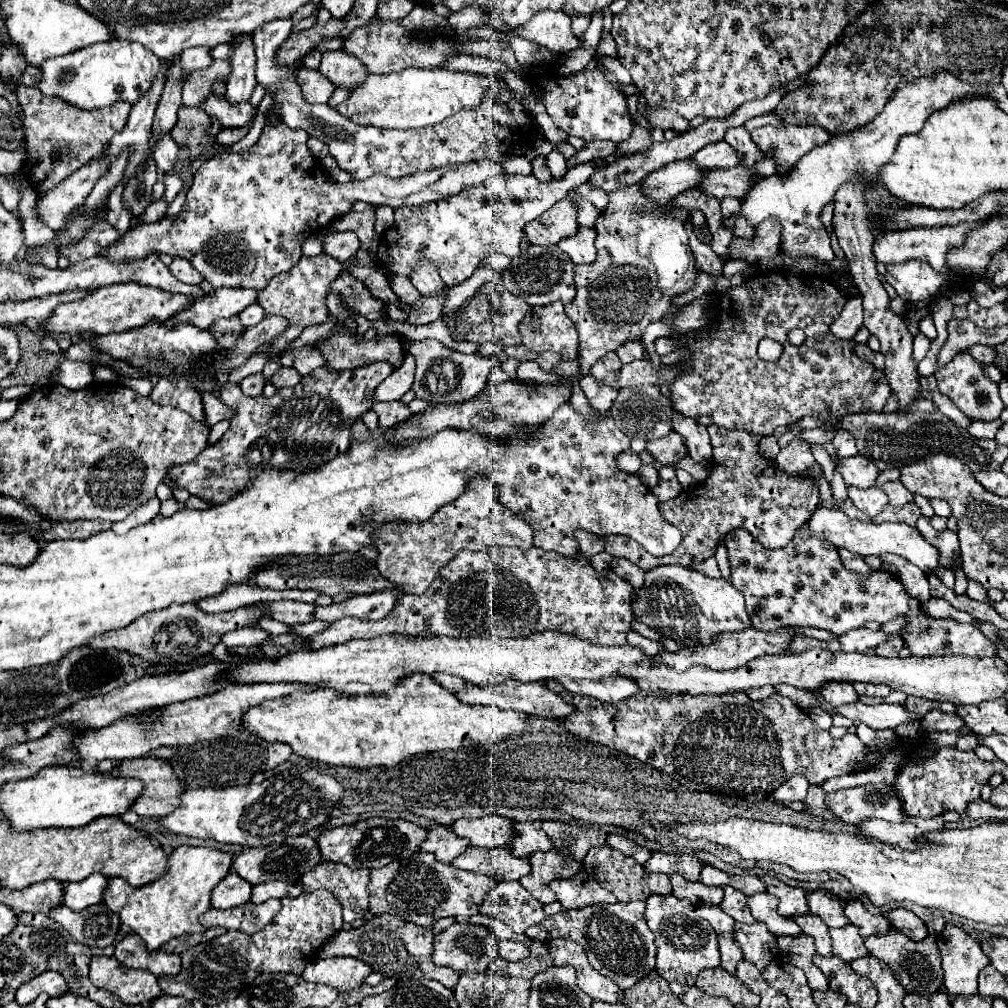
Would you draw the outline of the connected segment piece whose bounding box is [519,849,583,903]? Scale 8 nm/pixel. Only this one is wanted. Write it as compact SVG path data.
M547 851L547 853L533 853L529 857L531 873L523 877L519 883L541 903L553 903L555 893L549 889L553 879L565 879L583 871L583 863L563 855L561 851Z

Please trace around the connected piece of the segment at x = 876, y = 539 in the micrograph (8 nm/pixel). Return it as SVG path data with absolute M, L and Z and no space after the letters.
M821 505L815 509L815 513L807 521L807 525L809 525L811 535L815 535L819 539L827 539L837 549L845 547L845 549L849 549L853 553L861 553L861 555L881 555L881 553L889 551L889 553L905 557L907 561L921 567L923 571L929 567L937 567L937 557L939 557L937 549L933 545L929 545L915 527L909 527L905 523L879 523L879 525L863 523L857 519L849 519L839 509L829 509L829 507Z

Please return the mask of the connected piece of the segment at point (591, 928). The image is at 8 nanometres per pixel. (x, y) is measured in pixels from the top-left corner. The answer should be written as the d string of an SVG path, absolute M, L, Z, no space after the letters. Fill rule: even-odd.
M643 901L613 903L613 905L601 903L601 905L591 905L585 909L559 911L557 915L547 917L543 923L529 927L525 933L543 943L555 937L563 937L563 939L571 939L579 943L587 951L589 963L623 991L639 983L643 975L649 975L655 969L657 947L655 947L653 933L645 921Z

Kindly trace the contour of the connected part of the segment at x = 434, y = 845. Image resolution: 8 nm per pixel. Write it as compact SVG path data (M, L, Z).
M435 825L433 829L429 829L429 835L425 839L425 843L421 845L421 851L425 853L433 853L441 863L453 863L455 857L459 857L465 849L469 847L467 839L461 839L453 833L453 829L449 827L441 827Z

